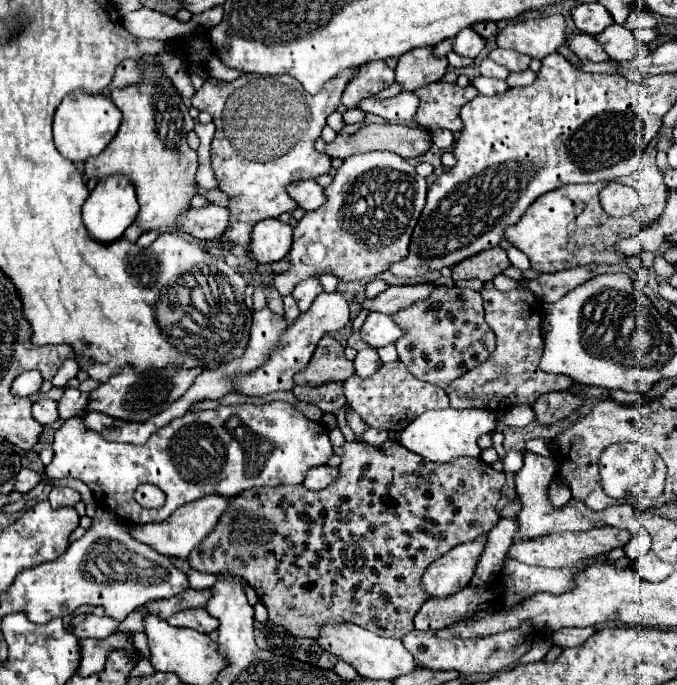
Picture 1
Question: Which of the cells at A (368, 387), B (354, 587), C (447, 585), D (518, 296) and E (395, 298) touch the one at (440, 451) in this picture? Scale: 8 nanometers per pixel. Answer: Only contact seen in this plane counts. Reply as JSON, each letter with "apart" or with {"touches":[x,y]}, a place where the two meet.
{"A":{"touches":[424,412]},"B":{"touches":[432,460]},"C":"apart","D":{"touches":[474,408]},"E":"apart"}

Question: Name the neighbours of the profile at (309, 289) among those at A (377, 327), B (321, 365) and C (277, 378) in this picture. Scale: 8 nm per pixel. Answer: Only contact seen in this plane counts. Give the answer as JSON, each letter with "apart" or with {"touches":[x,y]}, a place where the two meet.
{"A":"apart","B":"apart","C":{"touches":[312,302]}}

